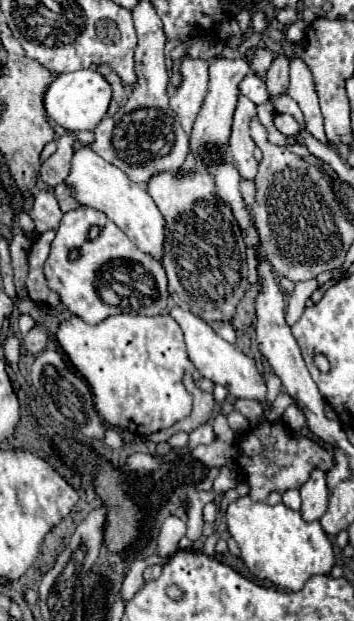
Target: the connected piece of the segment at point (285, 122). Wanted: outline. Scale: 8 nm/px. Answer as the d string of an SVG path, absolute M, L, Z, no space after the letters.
M279 114L279 116L275 116L275 128L285 136L295 136L295 134L299 134L301 124L289 114Z

